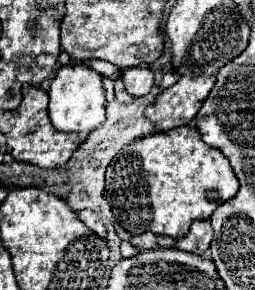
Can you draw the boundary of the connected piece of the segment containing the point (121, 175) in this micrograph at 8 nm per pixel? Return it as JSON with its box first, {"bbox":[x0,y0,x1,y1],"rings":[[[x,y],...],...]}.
{"bbox":[106,125,238,237],"rings":[[[188,125],[170,133],[156,133],[126,145],[106,169],[106,195],[116,221],[132,235],[152,231],[154,235],[184,237],[190,223],[210,219],[224,201],[238,193],[238,179],[228,159],[208,147],[198,129]]]}

